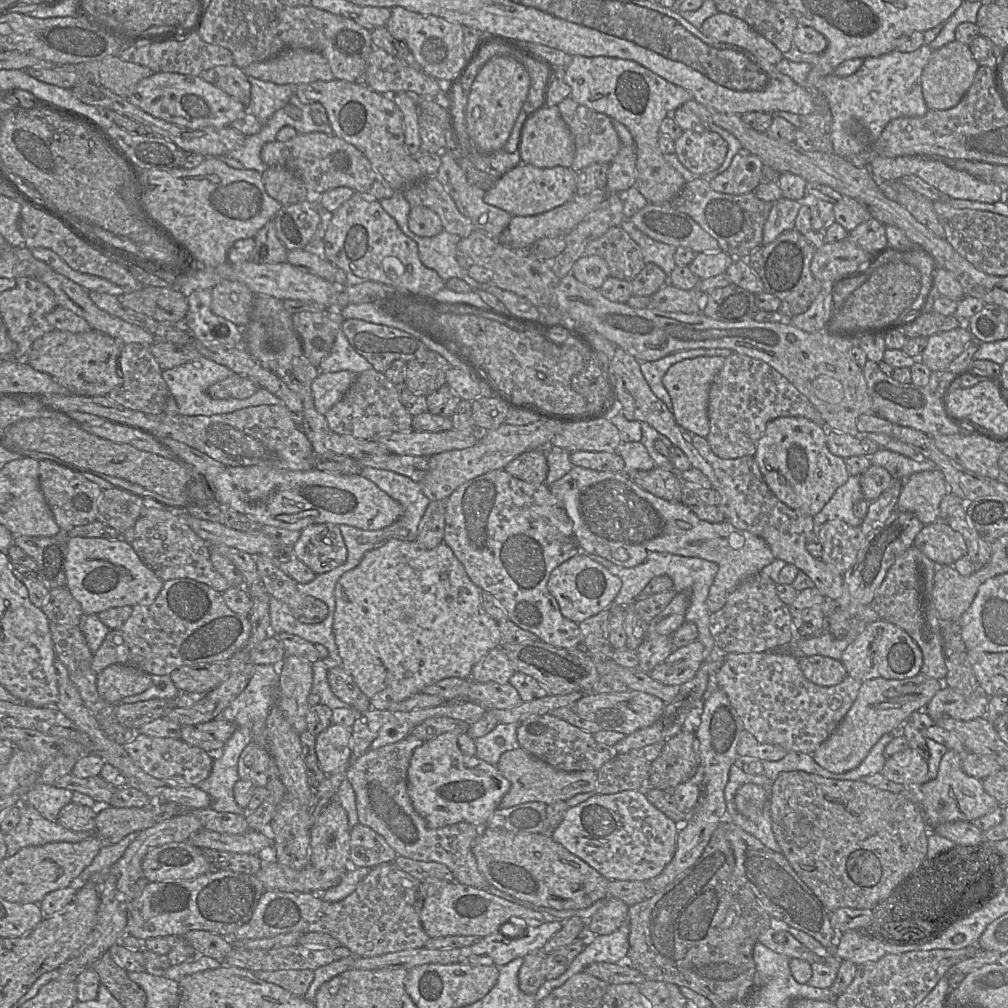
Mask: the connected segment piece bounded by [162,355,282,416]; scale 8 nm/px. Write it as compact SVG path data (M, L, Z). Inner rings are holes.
M200 355L198 358L183 365L162 371L162 376L168 385L169 394L176 400L179 414L186 416L211 416L215 414L225 414L236 410L259 405L278 405L282 400L269 392L267 389L260 387L252 396L244 399L228 398L216 399L209 396L207 389L231 375L235 374L226 366L220 365L211 359Z

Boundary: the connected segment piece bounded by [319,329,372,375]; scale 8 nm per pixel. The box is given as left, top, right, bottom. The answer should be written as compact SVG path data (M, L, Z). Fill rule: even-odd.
M342 329L337 332L331 352L320 363L321 374L347 370L358 375L372 368L349 343Z

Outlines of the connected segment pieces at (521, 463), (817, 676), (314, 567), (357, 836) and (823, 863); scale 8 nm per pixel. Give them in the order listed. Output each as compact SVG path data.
M534 449L509 462L504 470L510 475L532 484L545 483L548 474L546 451Z
M802 656L799 666L809 681L823 687L837 685L848 675L841 661L827 656Z
M312 524L304 528L293 551L316 575L329 572L347 559L347 548L338 525Z
M358 823L350 830L351 867L373 868L382 863L394 862L395 850L371 828Z
M799 770L781 772L773 782L770 792L770 816L773 833L781 849L780 852L787 859L798 877L829 912L844 907L872 910L885 901L894 889L927 859L927 839L930 830L920 807L906 794L881 790L862 780L836 780Z

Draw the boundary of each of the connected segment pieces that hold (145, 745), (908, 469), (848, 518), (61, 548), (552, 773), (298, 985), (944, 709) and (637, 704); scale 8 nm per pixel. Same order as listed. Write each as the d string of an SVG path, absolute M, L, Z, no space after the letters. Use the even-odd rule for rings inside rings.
M136 733L134 738L123 745L124 749L130 755L133 762L147 774L170 782L181 784L182 786L197 786L206 780L213 769L214 756L205 750L192 746L181 739L167 737L150 737L141 733Z
M879 449L869 458L873 465L885 468L893 479L903 480L903 484L914 473L937 468L934 462L927 459L912 459L887 449Z
M850 476L846 483L837 488L831 499L813 516L814 532L827 522L840 519L851 526L859 526L861 519L853 514L853 505L864 500L860 485L860 476Z
M13 535L13 543L20 547L27 555L32 557L36 564L38 579L49 590L66 586L65 562L67 556L67 542L56 537L32 537Z
M520 747L502 753L496 768L510 782L510 789L499 803L498 808L501 809L532 801L543 802L547 805L566 801L575 795L593 792L597 783L597 771L558 770Z
M277 970L277 971L253 971L255 976L265 982L274 983L296 996L303 997L309 989L314 971L302 970Z
M944 686L929 701L925 711L934 721L950 717L960 721L971 721L986 716L989 697L984 693L966 699L953 689Z
M629 689L618 693L583 694L570 708L581 718L596 722L602 730L616 731L627 736L655 723L661 717L665 705L664 701L654 695Z

